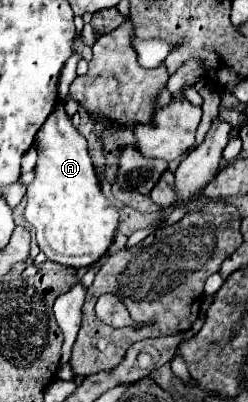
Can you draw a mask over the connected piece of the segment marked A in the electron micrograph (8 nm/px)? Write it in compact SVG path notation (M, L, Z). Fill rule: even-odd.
M63 102L55 106L51 116L45 120L45 124L37 132L35 148L39 152L39 158L35 166L35 178L27 186L25 220L35 228L37 244L49 260L63 264L67 268L85 268L97 262L109 250L109 244L113 242L113 232L117 230L117 224L119 224L119 214L117 210L113 210L111 202L103 196L91 156L87 152L87 140L73 126L71 116L65 112Z

